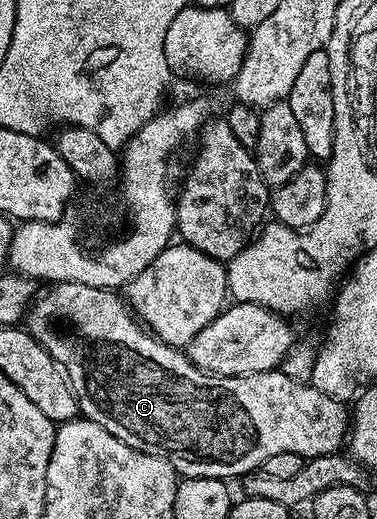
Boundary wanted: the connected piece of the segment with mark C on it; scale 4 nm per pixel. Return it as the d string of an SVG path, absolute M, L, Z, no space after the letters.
M59 282L48 287L49 291L38 297L27 311L27 329L31 337L61 365L62 371L77 397L77 409L80 417L99 424L99 428L107 428L111 436L123 440L131 448L139 452L147 452L151 456L159 456L167 460L177 470L178 475L187 478L219 478L222 480L240 479L242 476L260 471L264 467L267 456L275 456L278 452L295 452L306 460L321 457L324 454L336 454L346 445L347 435L351 429L351 414L346 403L339 398L332 398L319 392L314 386L291 380L291 376L281 373L280 369L244 374L238 378L224 378L218 374L206 374L189 359L184 349L168 346L160 338L154 336L134 315L124 301L105 302L102 306L93 306L86 314L81 314L81 294L86 293L86 286L74 282Z

